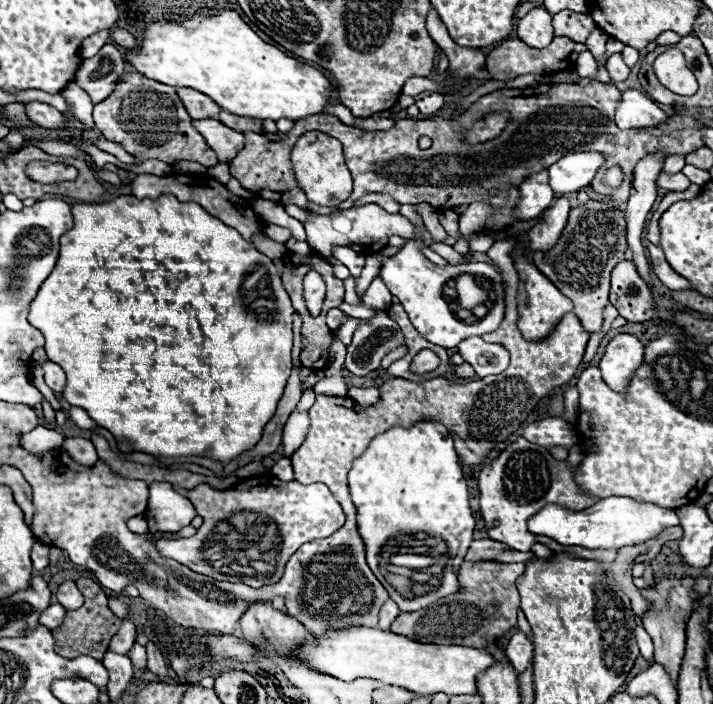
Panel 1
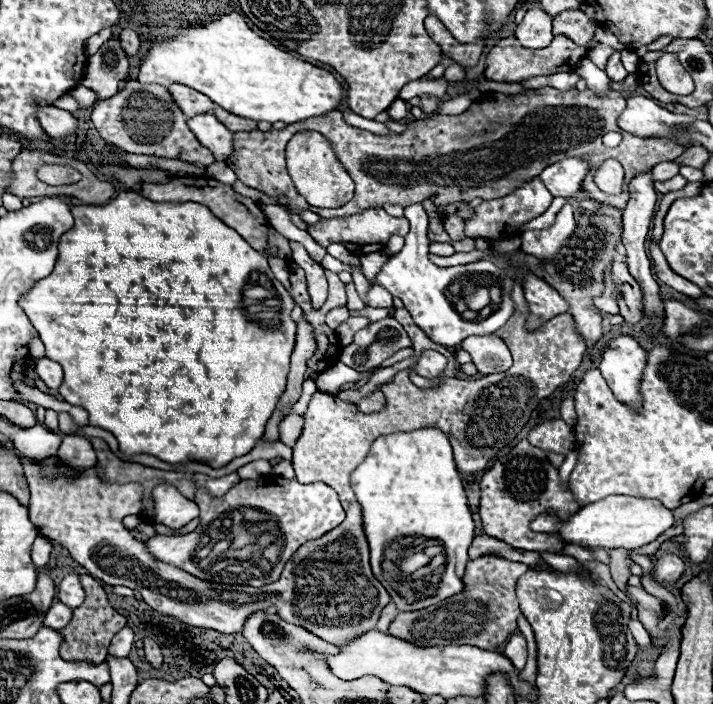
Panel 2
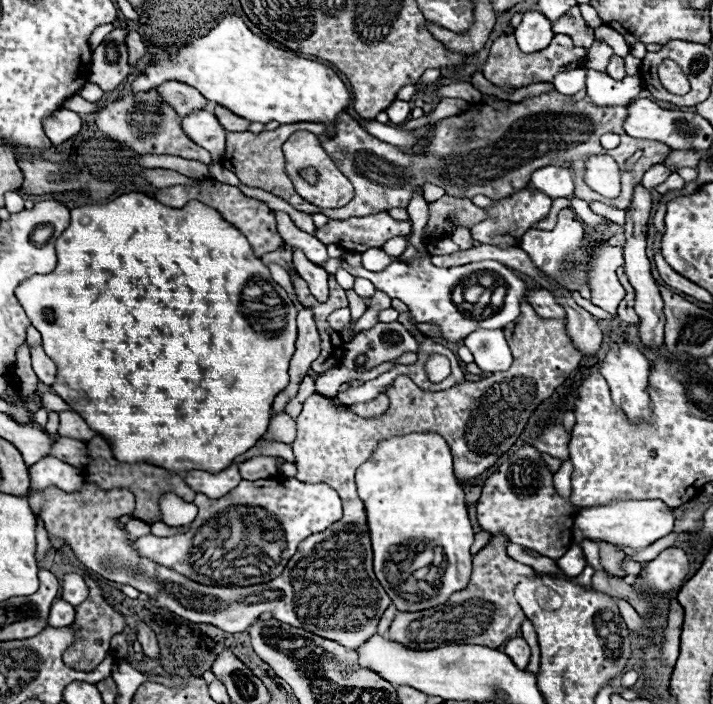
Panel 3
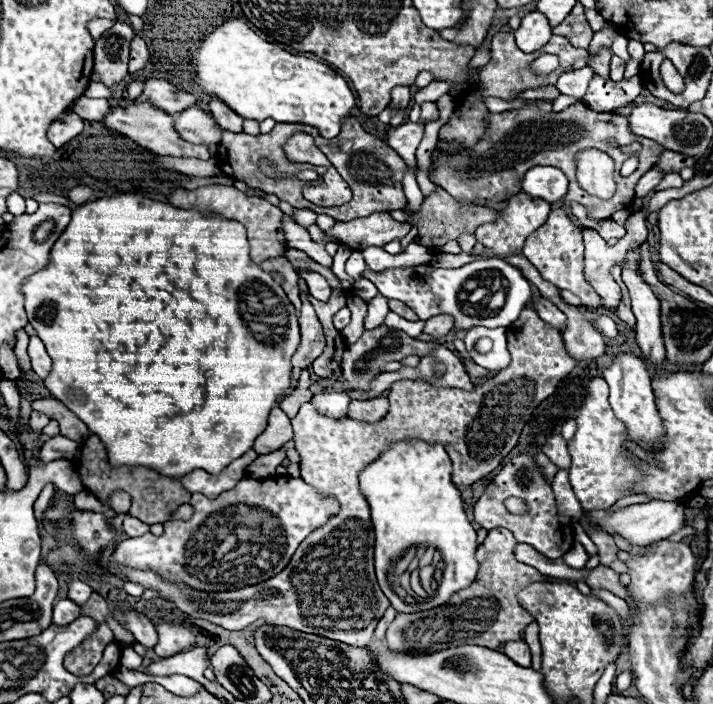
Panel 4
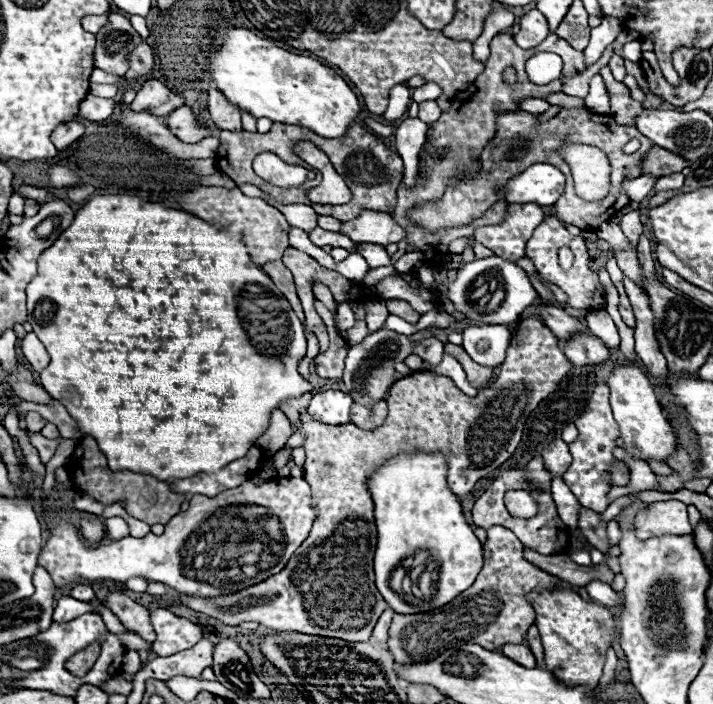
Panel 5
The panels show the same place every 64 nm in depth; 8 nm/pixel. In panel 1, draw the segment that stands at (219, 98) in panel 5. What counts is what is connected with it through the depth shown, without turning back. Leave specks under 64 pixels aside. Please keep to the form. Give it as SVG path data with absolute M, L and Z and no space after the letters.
M222 110L218 114L218 120L222 124L226 124L228 128L232 130L238 130L238 132L262 132L262 120L250 120L250 118L242 118L242 116L234 116L226 110Z

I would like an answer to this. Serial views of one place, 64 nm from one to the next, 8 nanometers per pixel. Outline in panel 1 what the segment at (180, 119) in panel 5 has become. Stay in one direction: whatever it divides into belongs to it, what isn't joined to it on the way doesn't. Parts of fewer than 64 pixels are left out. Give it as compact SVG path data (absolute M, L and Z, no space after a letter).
M202 118L194 120L196 130L204 136L206 144L216 152L220 162L230 162L234 154L242 148L242 132L230 130L216 118Z

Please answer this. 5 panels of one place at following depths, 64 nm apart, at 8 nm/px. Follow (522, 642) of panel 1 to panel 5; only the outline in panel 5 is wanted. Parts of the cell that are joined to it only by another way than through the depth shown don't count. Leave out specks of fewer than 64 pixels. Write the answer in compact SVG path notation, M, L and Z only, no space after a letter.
M506 644L506 646L502 646L502 654L508 656L510 660L514 660L520 666L526 666L526 668L534 668L536 666L536 658L534 658L534 654L530 652L528 646Z

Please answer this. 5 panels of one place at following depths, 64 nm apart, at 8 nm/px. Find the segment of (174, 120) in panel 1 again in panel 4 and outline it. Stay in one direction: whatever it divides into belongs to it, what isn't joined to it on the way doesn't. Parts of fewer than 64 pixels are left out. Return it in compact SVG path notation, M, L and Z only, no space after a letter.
M130 102L128 106L118 106L114 108L114 112L106 114L104 118L104 126L110 130L116 130L120 134L124 134L126 138L134 140L138 146L158 154L158 156L174 156L174 158L200 158L200 160L208 160L210 158L210 150L204 144L188 144L184 142L178 132L174 130L174 116L164 114L160 110L156 110L150 104L134 104Z

